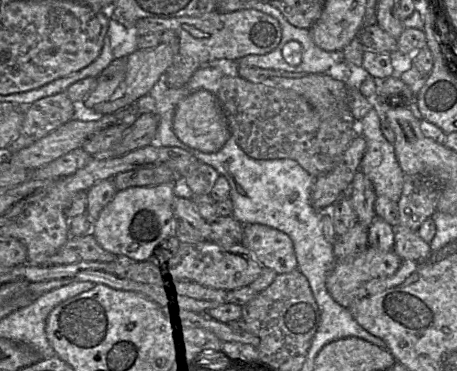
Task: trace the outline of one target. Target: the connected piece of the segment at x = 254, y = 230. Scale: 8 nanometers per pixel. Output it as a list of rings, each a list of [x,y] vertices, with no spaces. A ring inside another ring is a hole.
[[[257,223],[246,224],[241,243],[264,268],[270,268],[277,274],[298,268],[293,242],[280,230]]]

